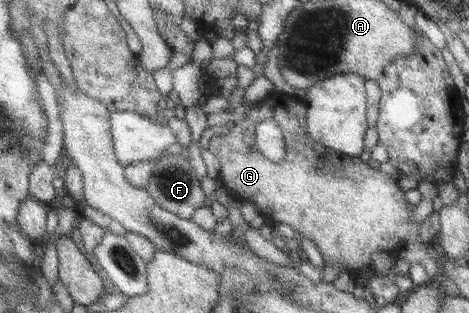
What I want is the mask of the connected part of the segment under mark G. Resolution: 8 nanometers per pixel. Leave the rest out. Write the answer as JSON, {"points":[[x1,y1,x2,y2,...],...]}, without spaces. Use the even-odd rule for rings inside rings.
{"points":[[271,91,263,101,252,104,247,118,233,124,224,134,217,134,209,141,209,150,218,158,220,171,218,179,240,200,252,201,267,218,289,225,299,235,312,239,322,251,327,264,346,265,345,270,353,273,357,269,368,268,369,261,377,251,401,249,403,241,434,242,440,230,440,212,435,210,426,221,414,221,414,205,405,199,405,191,399,187,397,177,373,168,359,157,345,155,329,149,308,136,305,125,308,119,308,104,302,95,289,95,281,91],[273,117,284,131,287,151,281,161,267,159,257,147,256,127,265,119]]}

